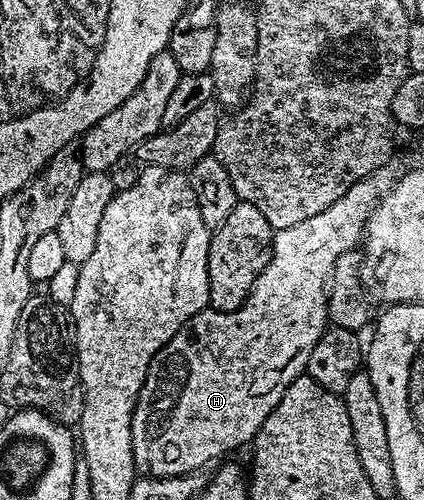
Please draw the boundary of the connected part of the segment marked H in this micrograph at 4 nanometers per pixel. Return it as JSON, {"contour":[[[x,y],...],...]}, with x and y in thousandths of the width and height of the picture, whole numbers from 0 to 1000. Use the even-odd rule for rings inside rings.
{"contour":[[[920,334],[887,340],[877,350],[849,358],[849,366],[821,374],[816,388],[802,398],[792,398],[792,406],[783,406],[783,414],[769,416],[767,422],[755,422],[755,430],[736,430],[736,438],[717,438],[717,446],[698,446],[689,454],[670,454],[653,460],[646,468],[646,492],[642,494],[642,510],[632,518],[632,534],[623,534],[623,542],[613,542],[594,582],[580,592],[580,604],[545,626],[521,626],[488,614],[474,626],[460,630],[434,654],[425,654],[425,662],[415,662],[415,670],[406,670],[406,678],[396,678],[396,686],[368,708],[349,734],[349,750],[340,758],[340,774],[330,774],[330,790],[321,798],[321,814],[311,830],[311,902],[316,904],[316,934],[328,948],[349,954],[436,954],[458,950],[469,944],[465,938],[481,936],[493,922],[507,920],[505,924],[512,924],[524,918],[512,918],[512,914],[524,914],[531,906],[542,906],[550,898],[566,896],[568,890],[587,892],[597,884],[599,872],[608,868],[613,854],[623,846],[623,838],[632,838],[632,830],[646,820],[651,806],[660,806],[670,782],[679,782],[679,774],[700,754],[722,746],[726,710],[736,710],[736,694],[745,694],[745,686],[774,656],[769,596],[788,536],[814,506],[837,504],[851,492],[873,424],[889,414],[892,404],[910,392],[910,384],[929,370],[934,346],[927,346],[925,340],[927,336]]]}

